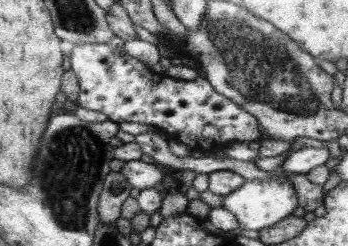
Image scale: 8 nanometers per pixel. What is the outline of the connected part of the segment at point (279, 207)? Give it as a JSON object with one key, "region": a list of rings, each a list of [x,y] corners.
{"region":[[[246,180],[243,186],[226,194],[223,199],[223,207],[233,213],[240,222],[240,229],[258,230],[268,229],[291,216],[298,206],[298,198],[295,187],[283,180]]]}

